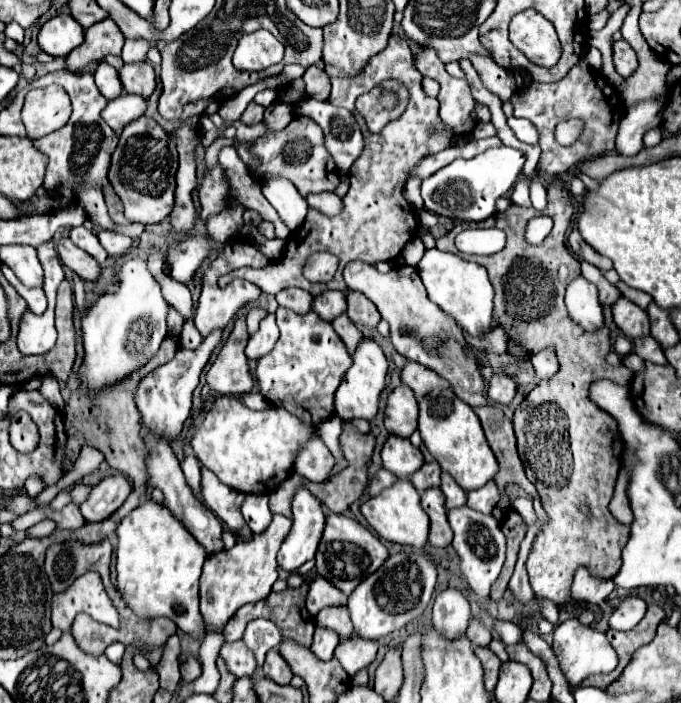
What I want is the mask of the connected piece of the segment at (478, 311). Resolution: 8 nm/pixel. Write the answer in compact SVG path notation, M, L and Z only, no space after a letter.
M436 248L426 250L424 258L418 264L418 274L428 290L428 298L438 304L446 314L450 314L458 326L462 326L464 332L468 332L474 338L482 338L492 328L492 300L494 300L494 288L490 284L490 278L484 270L484 266L476 262L462 260L456 254L440 252Z

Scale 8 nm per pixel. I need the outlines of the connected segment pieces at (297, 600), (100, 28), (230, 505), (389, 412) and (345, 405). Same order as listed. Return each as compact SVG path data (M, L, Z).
M304 582L300 588L286 588L284 592L274 592L266 598L266 600L260 600L258 604L248 603L244 608L240 608L234 618L230 618L230 622L226 624L222 632L225 642L234 642L244 636L244 630L246 630L246 624L244 622L250 622L250 620L264 618L272 620L276 626L280 626L282 630L282 636L284 638L292 638L296 640L298 644L302 646L310 646L312 644L312 634L314 634L314 620L312 616L308 614L306 606L304 606L304 598L306 598L306 592L308 592L308 584L310 582Z
M110 18L98 22L86 30L84 44L72 50L66 56L66 70L74 74L82 74L90 64L100 64L108 54L120 56L124 46L124 36L114 26Z
M202 470L202 500L232 532L238 532L242 526L246 526L240 510L244 498L246 494L232 490L230 486L222 484L212 472Z
M402 384L388 396L384 426L390 434L408 438L416 430L416 420L418 420L418 404L414 392Z
M362 338L356 352L352 354L352 366L348 368L340 388L336 390L336 414L342 420L352 420L352 418L372 420L378 412L380 392L384 390L386 382L386 370L388 370L388 360L382 354L382 348L374 340Z

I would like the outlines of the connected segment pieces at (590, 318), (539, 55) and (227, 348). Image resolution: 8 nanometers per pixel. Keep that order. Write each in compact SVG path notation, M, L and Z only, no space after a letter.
M580 276L570 282L566 292L566 306L572 314L572 320L576 320L588 332L600 330L604 326L604 316L602 306L598 302L596 286Z
M526 10L512 18L510 40L524 56L540 66L554 66L562 54L554 26L536 10Z
M238 318L218 358L206 372L206 382L220 395L244 395L254 386L244 348L248 342L246 320Z

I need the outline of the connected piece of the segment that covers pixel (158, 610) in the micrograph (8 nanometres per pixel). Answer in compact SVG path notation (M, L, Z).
M148 498L120 522L116 536L116 586L126 604L142 618L164 616L182 632L204 636L204 622L198 610L198 580L206 552L184 524L166 506Z

